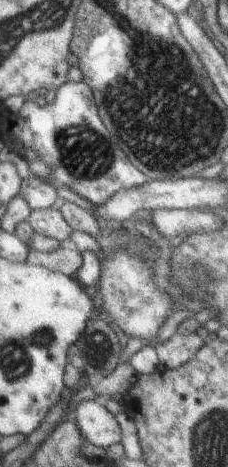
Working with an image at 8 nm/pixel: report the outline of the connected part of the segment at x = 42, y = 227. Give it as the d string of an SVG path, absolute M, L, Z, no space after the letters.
M49 208L31 211L28 222L34 232L53 237L66 246L70 245L74 229L67 223L60 209Z

